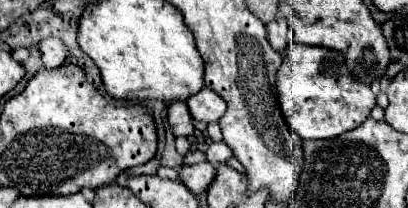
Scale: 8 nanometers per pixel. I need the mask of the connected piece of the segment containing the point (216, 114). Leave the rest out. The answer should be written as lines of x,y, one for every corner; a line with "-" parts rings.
203,86
197,94
187,98
187,106
189,112
193,116
193,120
201,120
201,122
217,122
221,118
221,114
225,112
225,102
221,96
217,96
211,88

